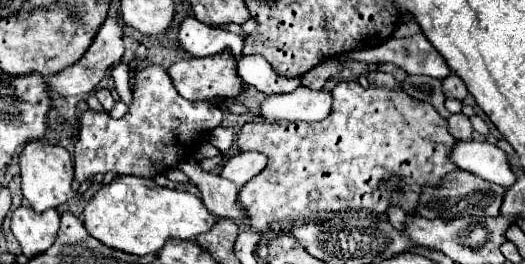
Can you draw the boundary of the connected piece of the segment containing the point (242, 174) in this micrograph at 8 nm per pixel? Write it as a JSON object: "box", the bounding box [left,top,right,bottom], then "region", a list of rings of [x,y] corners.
{"box":[222,152,266,188],"region":[[[240,152],[236,156],[232,156],[224,170],[222,176],[232,180],[238,188],[242,188],[248,180],[252,180],[256,174],[260,174],[266,166],[266,158],[260,152]]]}

